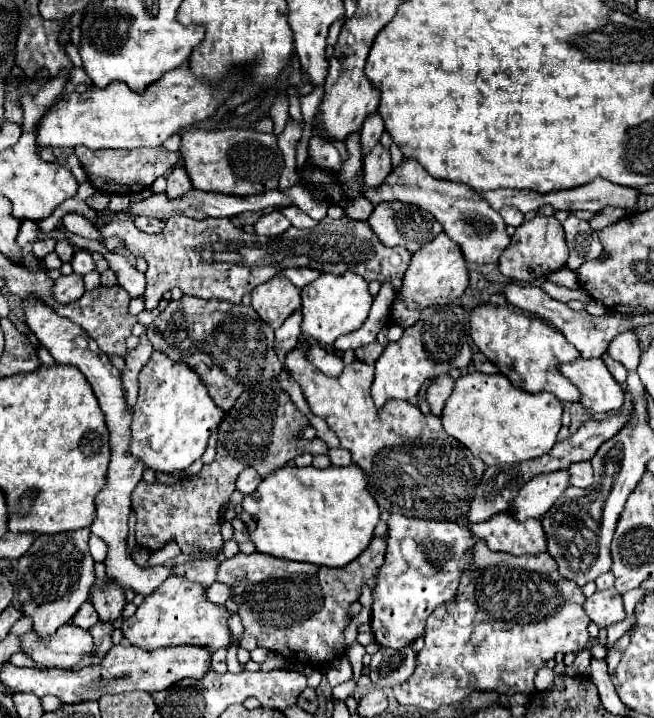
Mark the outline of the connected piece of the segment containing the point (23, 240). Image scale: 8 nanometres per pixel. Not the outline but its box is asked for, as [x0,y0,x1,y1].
[17,221,39,247]

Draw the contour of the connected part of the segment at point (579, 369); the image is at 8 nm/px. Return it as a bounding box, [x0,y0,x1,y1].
[559,359,623,413]

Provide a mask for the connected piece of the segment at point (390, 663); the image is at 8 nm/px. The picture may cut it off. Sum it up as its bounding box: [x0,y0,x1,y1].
[369,647,415,687]

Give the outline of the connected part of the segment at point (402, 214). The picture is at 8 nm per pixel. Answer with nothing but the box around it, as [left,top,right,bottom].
[367,201,443,253]

